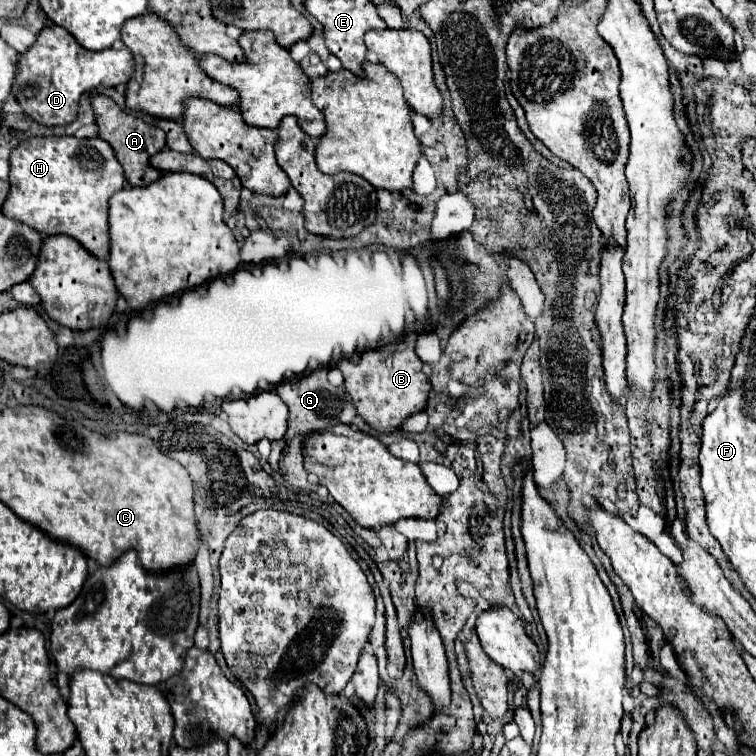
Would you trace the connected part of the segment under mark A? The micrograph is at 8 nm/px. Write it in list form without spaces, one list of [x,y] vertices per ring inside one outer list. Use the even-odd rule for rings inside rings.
[[[93,96],[91,98],[91,108],[95,114],[95,124],[97,124],[97,134],[111,144],[115,158],[125,170],[125,178],[131,186],[147,186],[161,178],[161,172],[155,170],[149,164],[149,158],[165,148],[165,132],[157,126],[147,124],[145,120],[139,120],[125,110],[121,110],[109,96]]]

